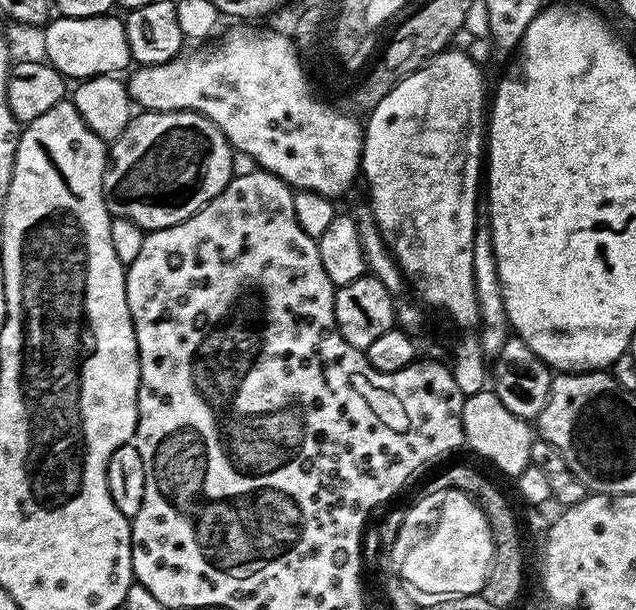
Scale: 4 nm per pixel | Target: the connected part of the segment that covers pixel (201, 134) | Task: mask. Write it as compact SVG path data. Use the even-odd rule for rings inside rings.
M145 111L132 114L121 137L110 144L107 172L103 174L103 200L117 219L128 219L144 232L169 229L200 211L227 188L231 178L231 152L227 138L204 115L192 111Z

